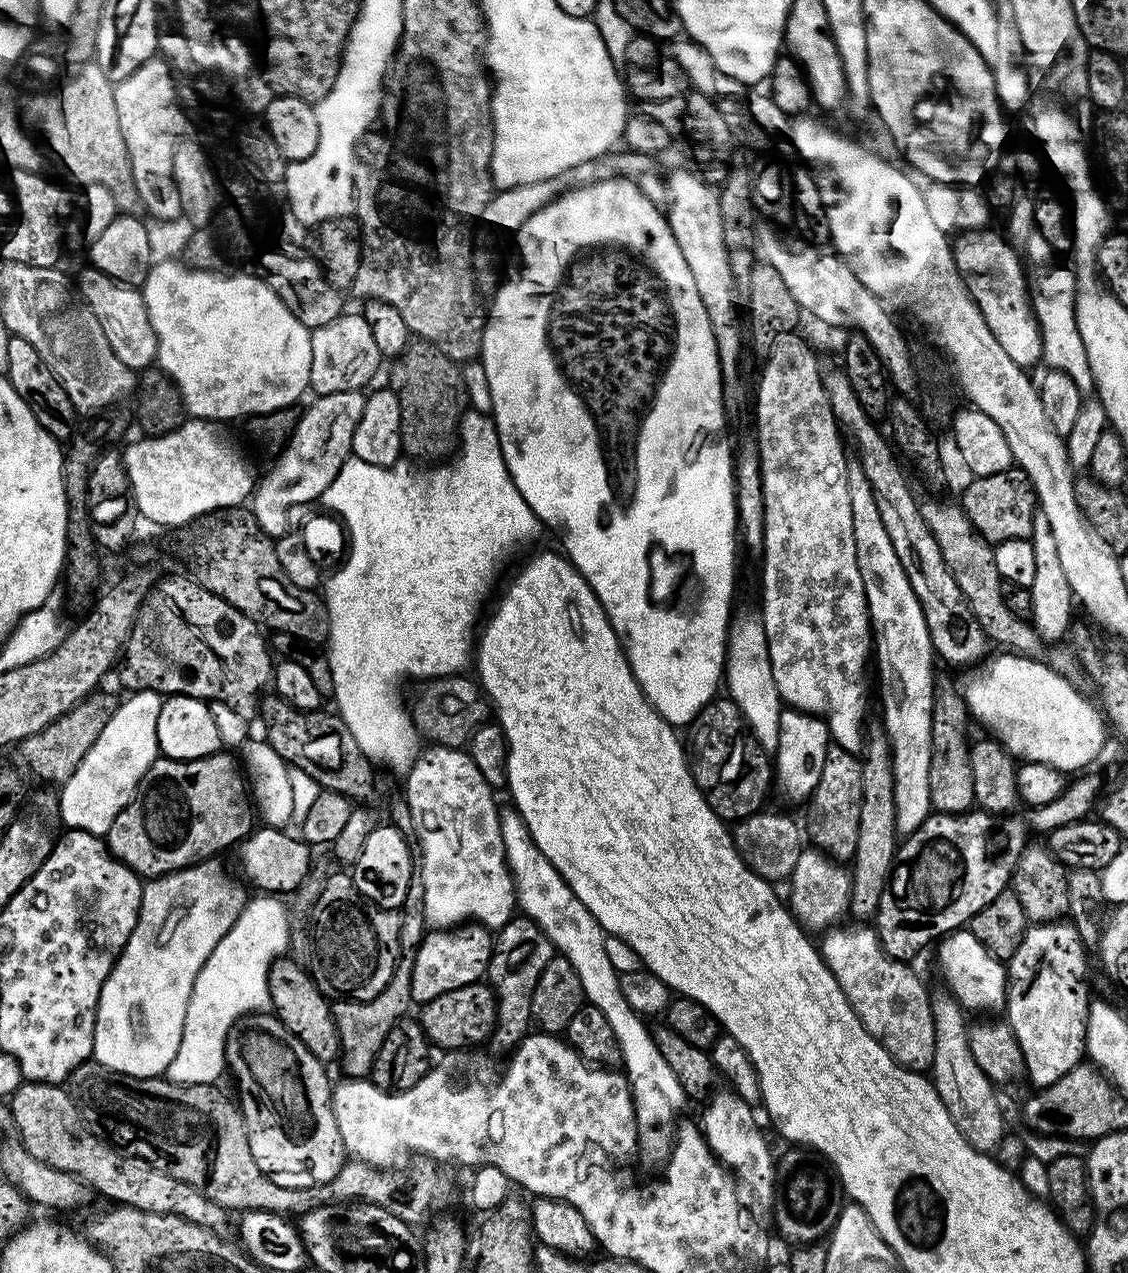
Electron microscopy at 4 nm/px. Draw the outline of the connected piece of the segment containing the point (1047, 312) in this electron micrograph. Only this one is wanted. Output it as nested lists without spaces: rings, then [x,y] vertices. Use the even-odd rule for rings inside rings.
[[[1071,267],[1056,268],[1047,276],[1042,272],[1036,280],[1038,294],[1040,299],[1033,303],[1033,311],[1038,315],[1038,323],[1040,326],[1040,339],[1044,345],[1042,348],[1042,360],[1049,368],[1058,368],[1067,376],[1073,378],[1087,377],[1088,371],[1088,355],[1084,349],[1084,343],[1080,337],[1080,326],[1075,324],[1075,274]]]

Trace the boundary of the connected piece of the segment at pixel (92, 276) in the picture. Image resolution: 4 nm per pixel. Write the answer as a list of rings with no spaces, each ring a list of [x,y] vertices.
[[[86,266],[78,276],[78,288],[87,306],[96,314],[110,348],[117,358],[135,372],[153,365],[157,357],[157,338],[147,316],[143,293],[125,285],[93,266]]]

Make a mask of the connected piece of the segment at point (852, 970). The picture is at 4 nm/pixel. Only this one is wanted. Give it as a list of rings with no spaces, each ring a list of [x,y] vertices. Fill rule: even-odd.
[[[832,926],[821,935],[818,940],[818,951],[824,957],[824,963],[829,970],[835,974],[836,981],[840,983],[840,989],[844,991],[848,998],[848,1003],[852,1005],[853,1011],[864,1024],[864,1029],[873,1038],[880,1041],[880,1044],[891,1055],[892,1059],[901,1066],[920,1066],[916,1064],[933,1063],[936,1055],[936,1023],[932,1020],[933,1001],[928,1000],[928,992],[924,989],[924,984],[908,969],[907,963],[889,958],[882,951],[875,931],[860,926],[856,928],[838,928]]]

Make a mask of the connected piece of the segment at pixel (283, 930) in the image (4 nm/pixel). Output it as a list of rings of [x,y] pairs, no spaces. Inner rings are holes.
[[[260,894],[257,895],[257,900],[252,900],[243,905],[240,910],[240,916],[234,922],[234,926],[231,928],[222,939],[219,940],[218,946],[214,948],[210,954],[210,958],[203,964],[203,968],[200,971],[200,976],[195,979],[194,990],[192,991],[192,998],[186,1008],[186,1022],[182,1026],[182,1042],[178,1042],[178,1054],[174,1054],[174,1062],[170,1062],[168,1071],[166,1073],[166,1080],[169,1080],[172,1084],[185,1084],[185,1086],[191,1086],[194,1084],[216,1084],[219,1081],[220,1071],[225,1071],[226,1065],[224,1062],[224,1046],[230,1039],[230,1033],[233,1028],[237,1027],[239,1021],[243,1020],[245,1016],[249,1014],[260,1014],[269,1007],[270,1001],[268,999],[268,971],[272,969],[273,960],[277,959],[288,946],[288,936],[290,937],[290,912],[286,907],[283,899],[277,898],[272,894]],[[248,988],[252,988],[252,996],[260,996],[260,1000],[248,1000]]]

